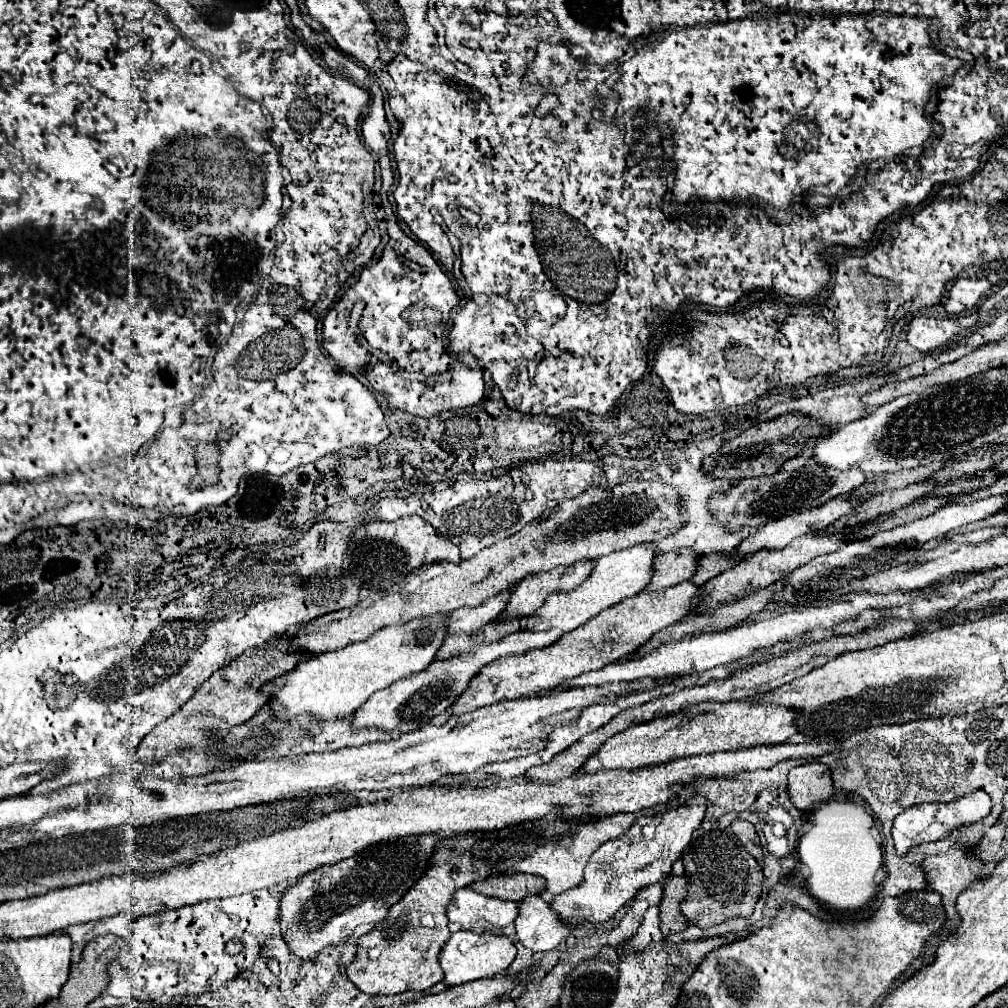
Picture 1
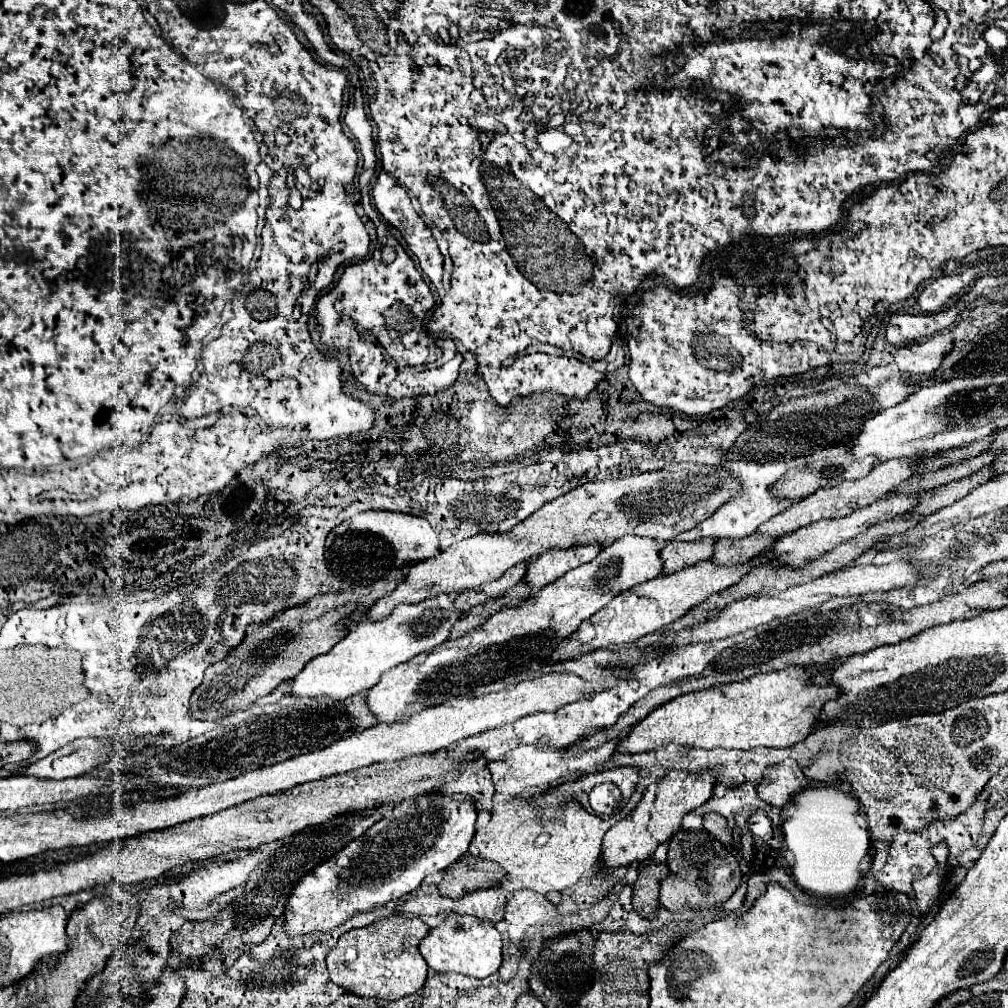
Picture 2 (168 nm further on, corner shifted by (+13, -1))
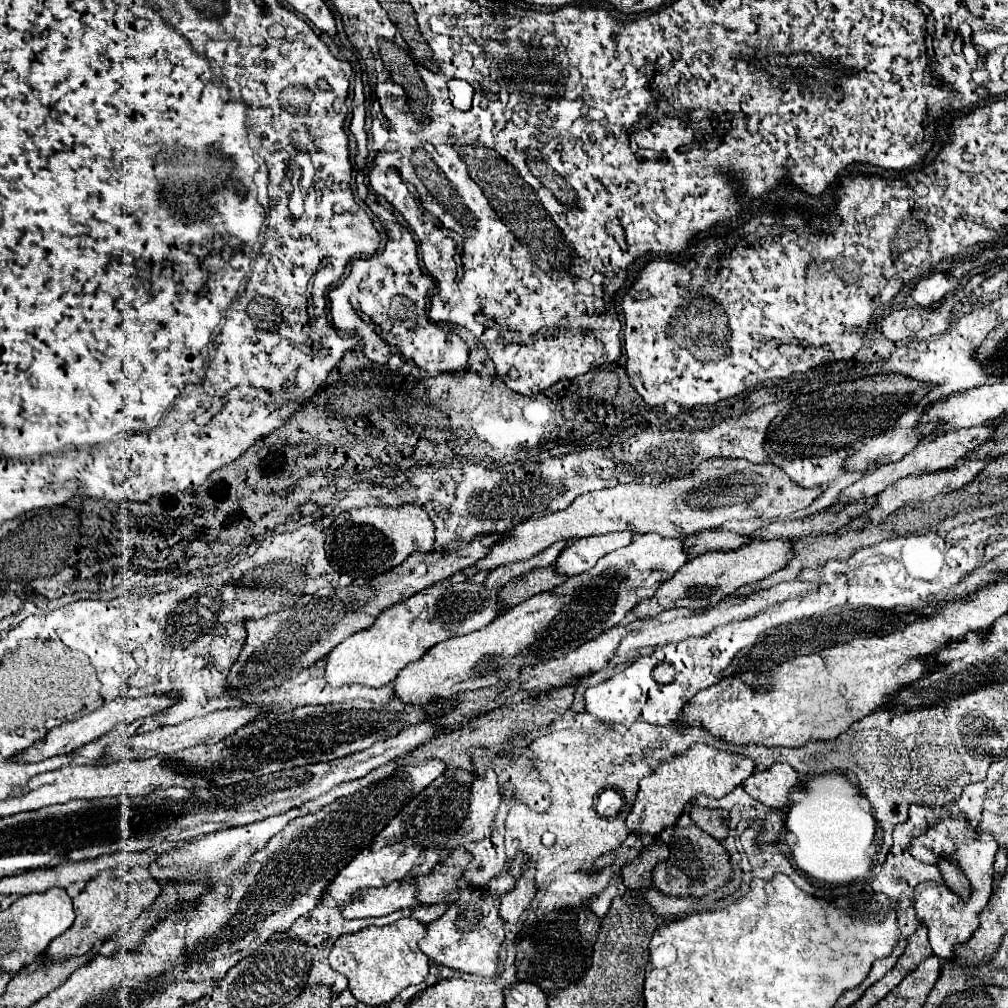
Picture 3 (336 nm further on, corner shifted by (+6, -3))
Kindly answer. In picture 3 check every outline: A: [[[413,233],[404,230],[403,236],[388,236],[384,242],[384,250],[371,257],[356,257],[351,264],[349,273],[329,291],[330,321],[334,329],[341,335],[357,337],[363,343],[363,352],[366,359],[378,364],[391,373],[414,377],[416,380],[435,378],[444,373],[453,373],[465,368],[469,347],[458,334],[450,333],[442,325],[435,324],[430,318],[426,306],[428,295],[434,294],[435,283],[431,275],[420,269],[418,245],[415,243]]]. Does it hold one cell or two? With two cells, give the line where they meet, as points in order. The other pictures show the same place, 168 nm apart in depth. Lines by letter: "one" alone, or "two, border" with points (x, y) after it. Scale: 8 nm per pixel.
A: one

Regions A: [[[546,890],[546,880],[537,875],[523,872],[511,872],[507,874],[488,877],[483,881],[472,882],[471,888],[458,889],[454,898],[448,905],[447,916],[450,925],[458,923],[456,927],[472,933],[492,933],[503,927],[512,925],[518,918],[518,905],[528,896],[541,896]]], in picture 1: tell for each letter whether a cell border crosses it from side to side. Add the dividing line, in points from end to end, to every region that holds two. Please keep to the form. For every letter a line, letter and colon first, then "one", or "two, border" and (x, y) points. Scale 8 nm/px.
A: two, border (470, 888), (482, 894), (512, 900), (518, 904)

